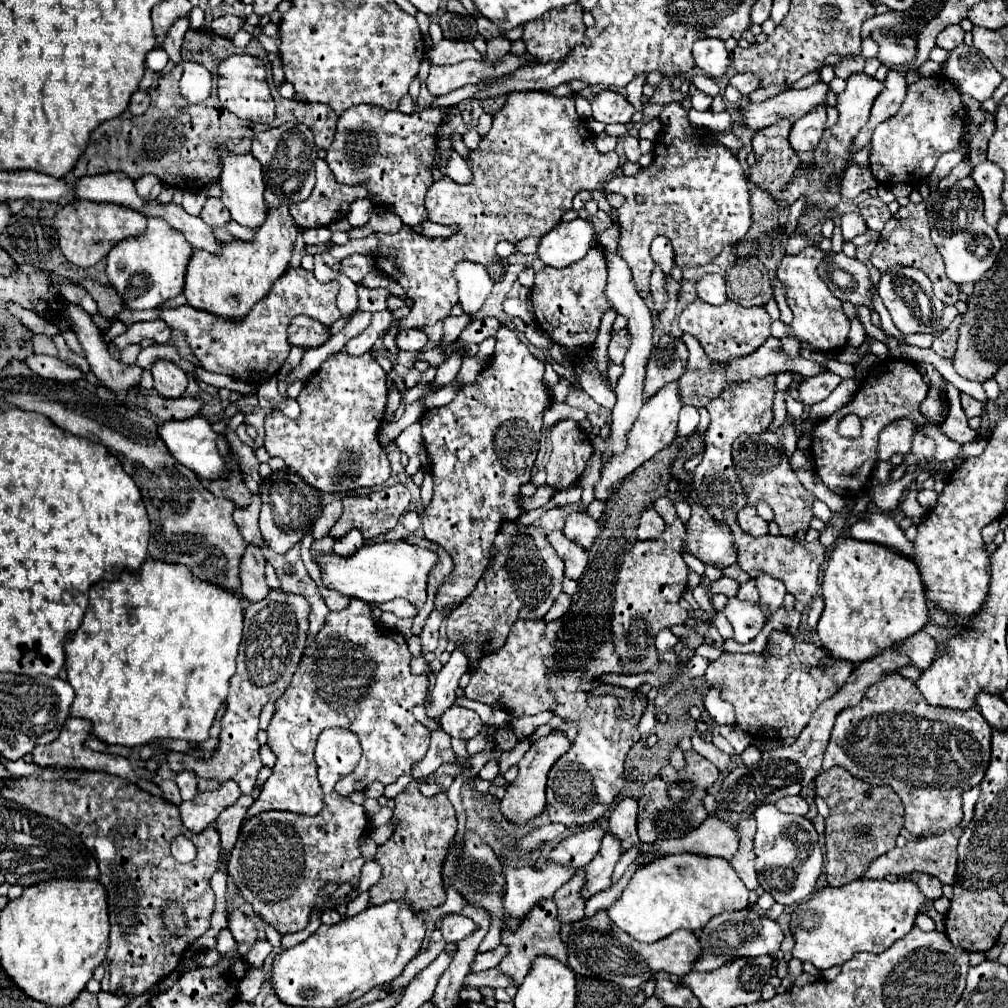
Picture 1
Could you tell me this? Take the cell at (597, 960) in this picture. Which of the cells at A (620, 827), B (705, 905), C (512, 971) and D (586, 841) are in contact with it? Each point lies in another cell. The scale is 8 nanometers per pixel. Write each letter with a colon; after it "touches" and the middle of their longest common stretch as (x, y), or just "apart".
A: apart
B: touches (642, 941)
C: touches (566, 951)
D: apart

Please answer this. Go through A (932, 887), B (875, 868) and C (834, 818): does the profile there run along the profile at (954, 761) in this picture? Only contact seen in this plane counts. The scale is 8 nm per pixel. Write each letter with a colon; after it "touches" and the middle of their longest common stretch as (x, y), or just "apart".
A: apart
B: touches (936, 834)
C: touches (872, 785)

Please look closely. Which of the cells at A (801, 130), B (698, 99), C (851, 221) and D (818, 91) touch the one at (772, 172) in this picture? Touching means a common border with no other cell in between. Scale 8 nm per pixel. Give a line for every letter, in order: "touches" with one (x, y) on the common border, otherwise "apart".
A: touches (789, 140)
B: apart
C: apart
D: touches (775, 122)

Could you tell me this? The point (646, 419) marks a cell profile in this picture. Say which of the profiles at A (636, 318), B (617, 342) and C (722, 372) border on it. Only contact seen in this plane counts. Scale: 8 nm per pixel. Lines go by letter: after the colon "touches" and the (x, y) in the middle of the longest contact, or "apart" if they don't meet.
A: touches (629, 431)
B: apart
C: touches (680, 392)

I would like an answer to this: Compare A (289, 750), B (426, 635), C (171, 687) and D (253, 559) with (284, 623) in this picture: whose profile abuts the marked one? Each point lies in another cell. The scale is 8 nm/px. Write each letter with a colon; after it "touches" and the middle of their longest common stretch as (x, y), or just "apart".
A: touches (293, 675)
B: apart
C: touches (237, 653)
D: touches (260, 600)

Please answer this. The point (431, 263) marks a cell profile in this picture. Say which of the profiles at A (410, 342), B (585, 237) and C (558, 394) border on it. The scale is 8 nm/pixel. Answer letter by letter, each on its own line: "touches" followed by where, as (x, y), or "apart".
A: touches (412, 327)
B: touches (550, 229)
C: apart

